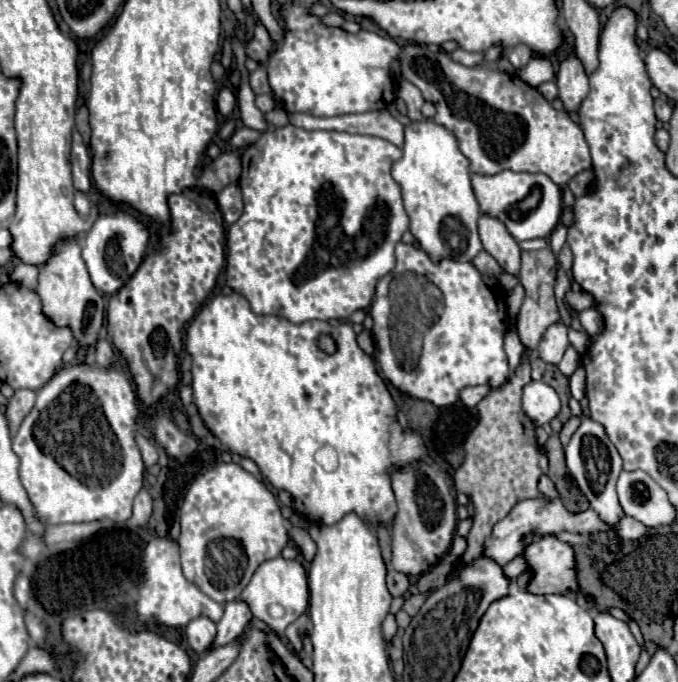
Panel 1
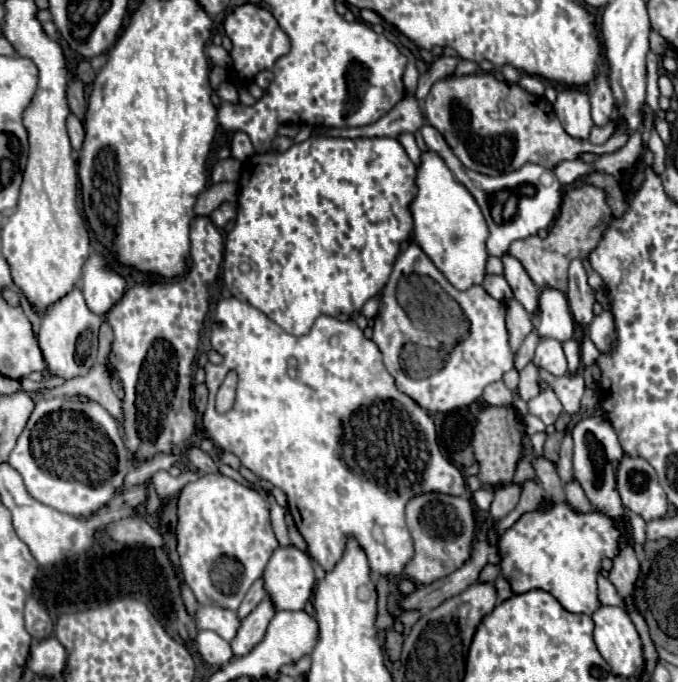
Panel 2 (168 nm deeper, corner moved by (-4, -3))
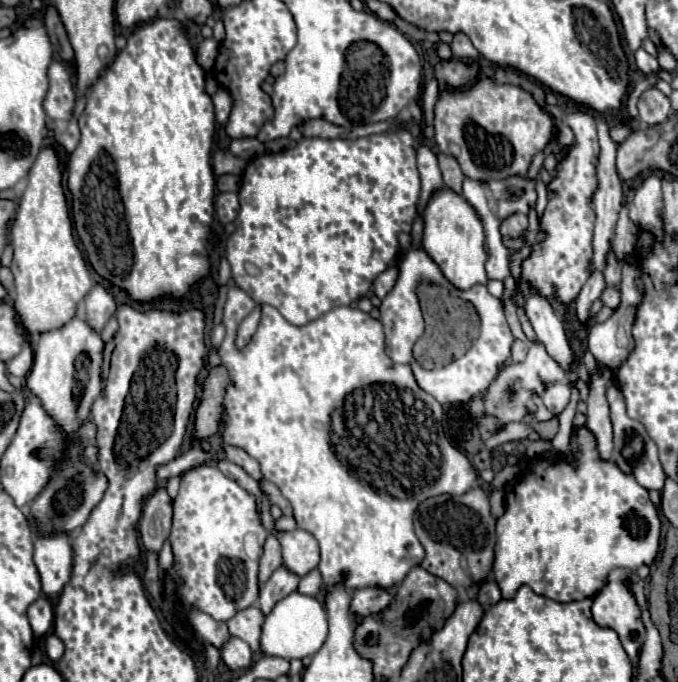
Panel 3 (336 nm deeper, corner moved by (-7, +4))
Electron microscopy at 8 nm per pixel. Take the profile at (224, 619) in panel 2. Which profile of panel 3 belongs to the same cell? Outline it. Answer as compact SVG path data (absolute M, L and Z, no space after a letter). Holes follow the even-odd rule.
M254 604L242 612L238 612L232 620L228 620L228 628L230 634L244 640L254 654L258 654L260 650L260 634L262 634L262 624L264 624L264 614L262 610Z

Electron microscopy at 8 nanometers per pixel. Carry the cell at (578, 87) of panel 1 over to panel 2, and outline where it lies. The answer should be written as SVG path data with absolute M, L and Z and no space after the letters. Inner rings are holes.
M567 87L565 91L559 91L553 109L559 121L563 123L563 129L571 137L579 139L589 137L593 119L591 119L591 103L587 91L583 91L581 87Z

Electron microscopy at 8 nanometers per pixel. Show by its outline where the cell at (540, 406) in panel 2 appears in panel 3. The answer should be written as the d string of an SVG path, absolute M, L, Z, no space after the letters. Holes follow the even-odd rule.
M552 384L550 388L546 388L542 400L552 414L560 414L570 402L570 388L566 384Z

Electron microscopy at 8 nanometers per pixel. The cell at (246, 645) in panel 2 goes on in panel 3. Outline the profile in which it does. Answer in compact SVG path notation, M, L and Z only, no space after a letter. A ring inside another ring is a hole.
M280 566L278 570L274 570L272 576L268 578L268 582L260 590L258 606L262 608L262 612L268 614L278 600L282 600L284 596L288 596L290 592L294 592L298 588L298 582L300 582L300 576L290 572L288 568Z

